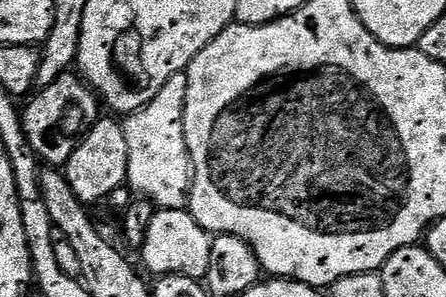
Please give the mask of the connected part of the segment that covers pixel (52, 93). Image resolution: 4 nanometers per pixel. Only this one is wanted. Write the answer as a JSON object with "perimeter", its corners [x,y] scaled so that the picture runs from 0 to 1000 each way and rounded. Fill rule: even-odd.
{"perimeter":[[[166,239],[135,253],[126,279],[117,279],[83,320],[87,327],[70,323],[67,357],[49,367],[54,448],[63,455],[63,481],[87,545],[112,562],[146,562],[161,508],[170,508],[193,444],[224,404],[222,330],[191,269]]]}

